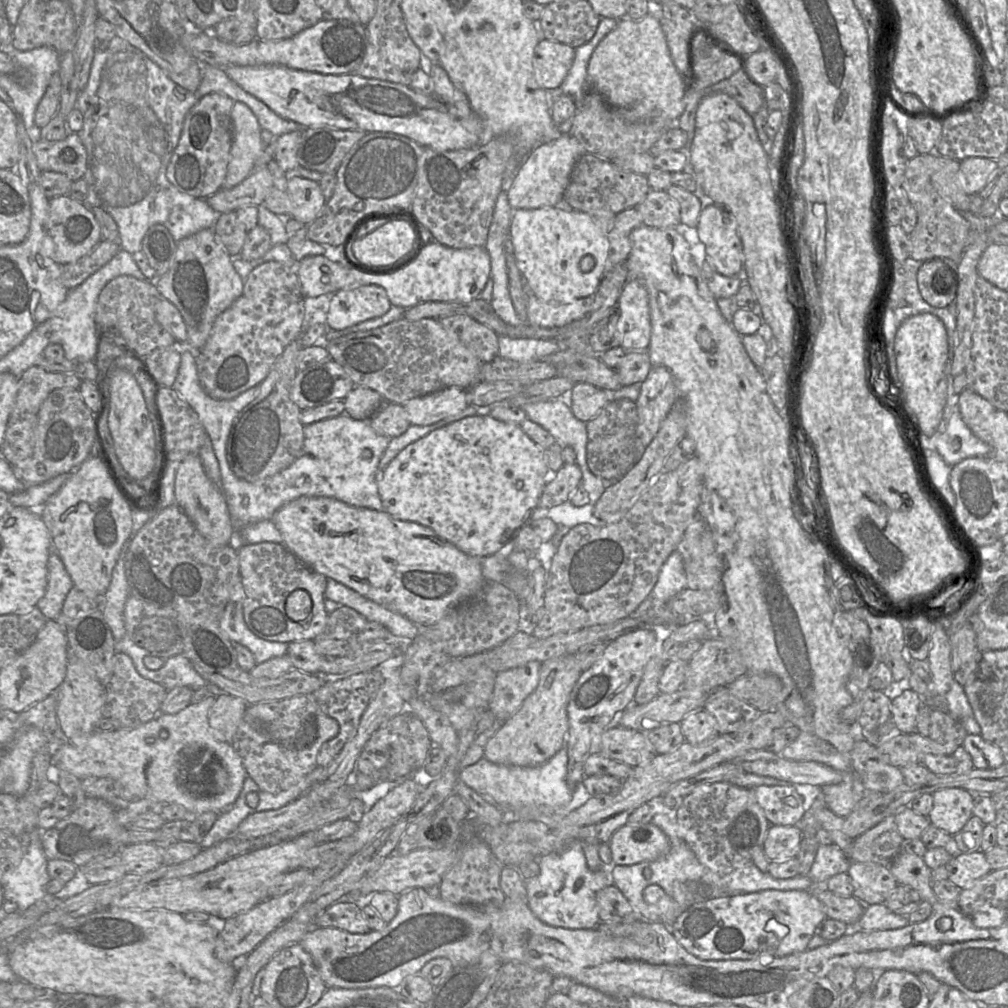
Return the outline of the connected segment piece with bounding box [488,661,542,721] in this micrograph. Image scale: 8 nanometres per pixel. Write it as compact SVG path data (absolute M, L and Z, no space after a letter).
M529 661L523 666L497 673L488 709L503 721L508 720L535 691L542 663Z

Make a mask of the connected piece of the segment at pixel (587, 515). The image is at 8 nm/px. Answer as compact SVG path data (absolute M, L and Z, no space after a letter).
M568 500L552 508L537 507L531 515L531 520L550 518L558 526L566 526L570 530L572 527L587 523L594 518L594 504L589 502L577 507Z

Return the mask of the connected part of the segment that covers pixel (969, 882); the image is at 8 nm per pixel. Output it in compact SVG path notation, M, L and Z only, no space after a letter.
M982 851L957 853L946 864L948 880L961 889L971 887L976 880L992 871Z

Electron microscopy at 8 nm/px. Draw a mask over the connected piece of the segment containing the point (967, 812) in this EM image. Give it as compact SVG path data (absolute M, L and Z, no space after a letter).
M943 788L932 796L931 824L952 836L960 832L973 815L974 794L962 788Z

